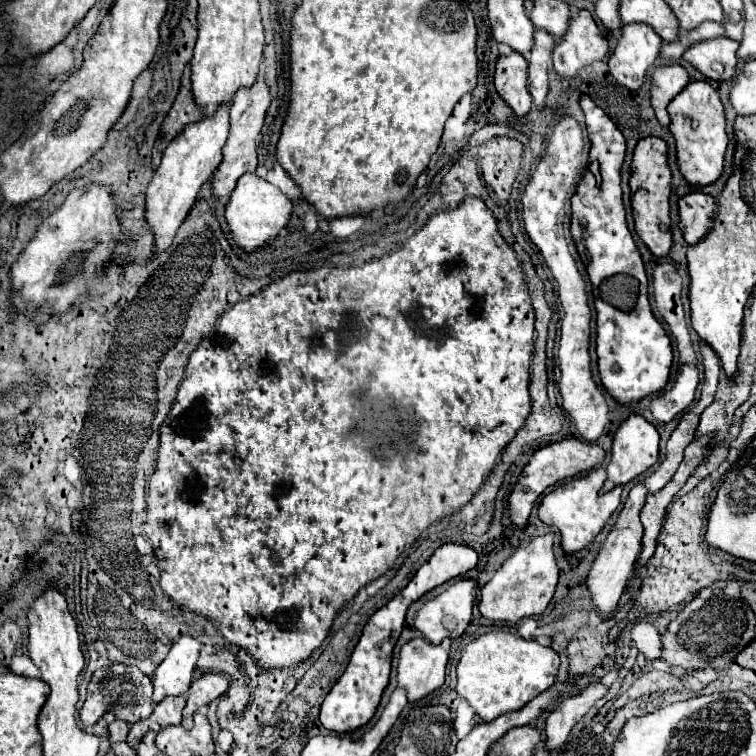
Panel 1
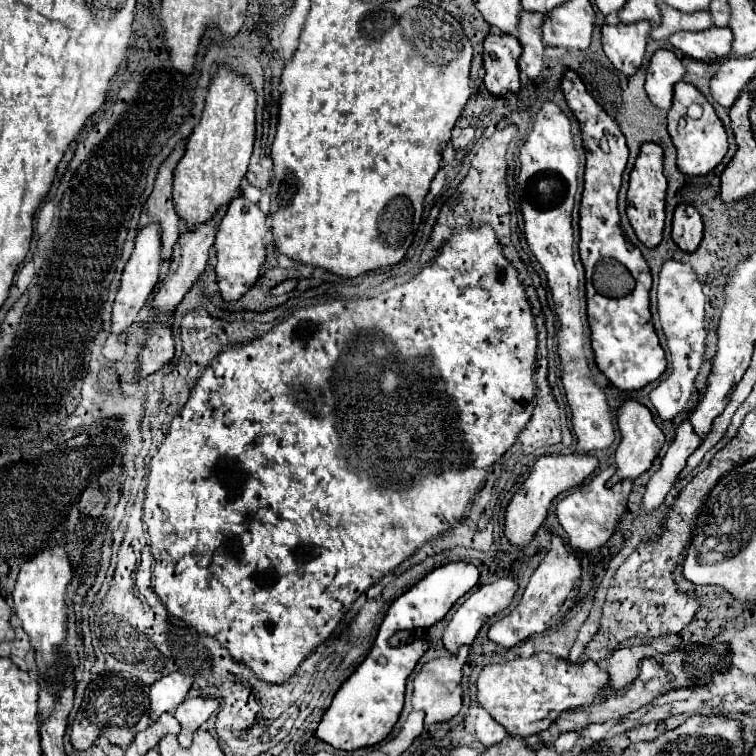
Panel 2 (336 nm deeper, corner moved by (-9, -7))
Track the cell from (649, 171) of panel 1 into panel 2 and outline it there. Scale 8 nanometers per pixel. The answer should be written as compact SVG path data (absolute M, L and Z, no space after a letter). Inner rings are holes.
M643 143L635 167L631 171L631 183L627 191L627 217L645 247L657 247L663 239L665 191L667 179L663 175L663 149L657 143Z

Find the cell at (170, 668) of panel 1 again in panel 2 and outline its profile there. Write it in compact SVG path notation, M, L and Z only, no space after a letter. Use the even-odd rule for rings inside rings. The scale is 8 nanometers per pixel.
M169 673L161 677L157 683L153 683L149 691L149 699L151 699L149 717L155 721L159 719L161 713L173 711L179 703L185 701L191 685L193 685L191 675L183 675L183 673Z

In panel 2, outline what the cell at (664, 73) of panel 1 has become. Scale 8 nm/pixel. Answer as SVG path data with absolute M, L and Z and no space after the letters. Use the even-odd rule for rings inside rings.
M657 51L651 57L651 63L647 65L647 81L645 91L651 99L651 103L659 109L669 111L671 99L673 99L673 87L679 83L685 75L683 63L675 57L673 51Z

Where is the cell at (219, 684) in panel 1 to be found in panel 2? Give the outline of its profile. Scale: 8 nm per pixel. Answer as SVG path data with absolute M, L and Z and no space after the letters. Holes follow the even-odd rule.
M195 697L195 699L185 699L177 709L175 717L181 723L181 733L179 733L179 745L189 747L193 733L211 717L211 713L219 707L217 699L211 697Z

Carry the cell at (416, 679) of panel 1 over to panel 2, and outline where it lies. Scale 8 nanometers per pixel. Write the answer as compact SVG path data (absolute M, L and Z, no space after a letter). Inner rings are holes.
M461 647L461 651L457 655L447 655L447 657L439 657L439 659L431 659L427 661L421 671L417 673L413 685L413 709L421 709L425 711L425 725L431 723L439 723L439 721L447 721L451 717L455 717L461 709L463 703L463 691L461 691L461 669L467 661L467 653L469 647Z

